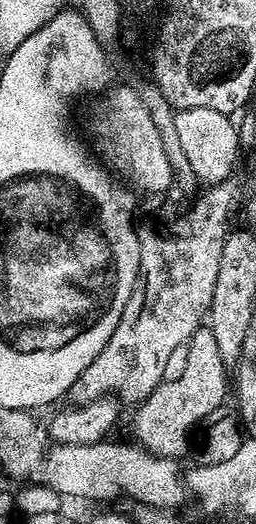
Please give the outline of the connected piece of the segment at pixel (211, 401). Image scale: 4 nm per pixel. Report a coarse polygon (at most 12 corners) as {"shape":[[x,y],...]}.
{"shape":[[214,333],[187,344],[182,377],[135,408],[131,438],[173,461],[215,407],[230,373]]}

